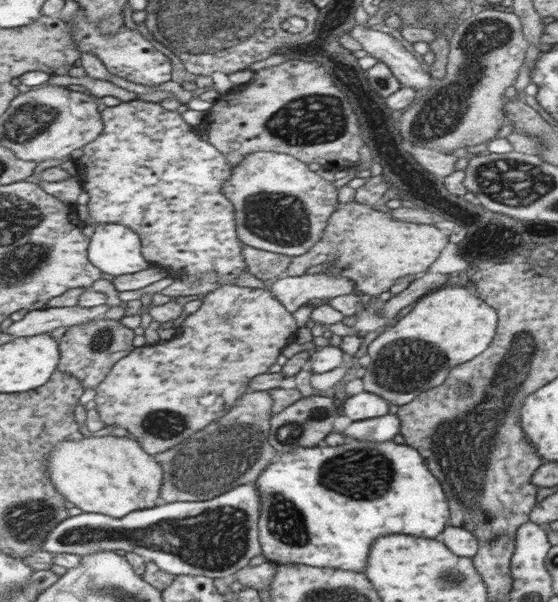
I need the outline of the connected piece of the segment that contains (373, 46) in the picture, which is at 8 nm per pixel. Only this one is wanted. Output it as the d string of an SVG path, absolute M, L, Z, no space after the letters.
M364 25L352 26L350 32L347 32L351 38L354 38L362 46L363 51L370 54L378 61L389 67L390 72L399 80L401 86L409 86L416 91L428 88L434 80L427 71L427 68L414 58L414 54L408 52L400 42L394 40L388 33L382 33L379 28L364 28Z

